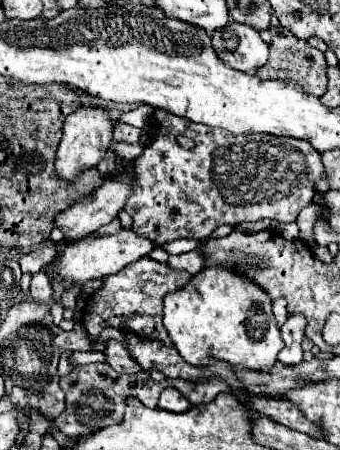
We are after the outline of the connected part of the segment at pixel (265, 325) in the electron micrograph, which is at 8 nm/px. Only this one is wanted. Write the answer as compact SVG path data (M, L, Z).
M203 269L187 283L187 287L169 293L163 307L163 325L173 341L173 347L193 367L207 367L211 359L219 359L227 361L233 367L241 365L249 371L269 373L271 367L277 363L279 351L283 349L283 339L275 323L271 299L267 299L267 293L259 291L259 287L251 285L251 281L235 277L235 273L231 273L229 269Z

